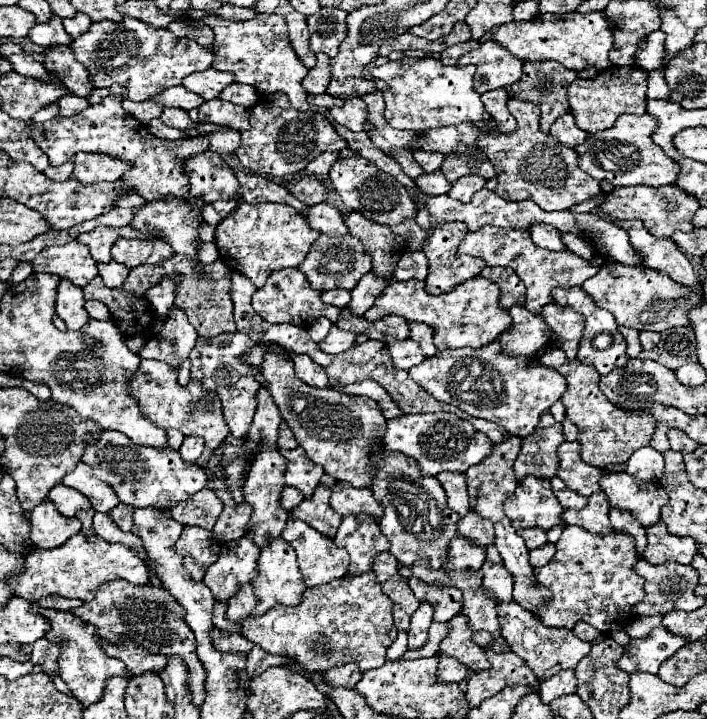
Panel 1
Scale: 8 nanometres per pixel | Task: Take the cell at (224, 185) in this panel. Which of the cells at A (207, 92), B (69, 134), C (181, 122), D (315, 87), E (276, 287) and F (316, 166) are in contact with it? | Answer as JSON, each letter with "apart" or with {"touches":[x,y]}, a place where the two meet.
{"A":"apart","B":{"touches":[190,190]},"C":"apart","D":"apart","E":"apart","F":"apart"}

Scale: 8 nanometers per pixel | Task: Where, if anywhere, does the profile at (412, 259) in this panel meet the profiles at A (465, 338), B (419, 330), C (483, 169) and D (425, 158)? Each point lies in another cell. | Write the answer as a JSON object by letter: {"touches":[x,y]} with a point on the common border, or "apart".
{"A":{"touches":[409,279]},"B":"apart","C":"apart","D":"apart"}

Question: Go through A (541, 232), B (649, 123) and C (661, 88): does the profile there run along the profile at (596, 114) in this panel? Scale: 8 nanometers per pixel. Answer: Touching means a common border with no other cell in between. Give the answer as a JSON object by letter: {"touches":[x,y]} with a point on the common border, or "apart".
{"A":"apart","B":{"touches":[615,122]},"C":{"touches":[646,84]}}

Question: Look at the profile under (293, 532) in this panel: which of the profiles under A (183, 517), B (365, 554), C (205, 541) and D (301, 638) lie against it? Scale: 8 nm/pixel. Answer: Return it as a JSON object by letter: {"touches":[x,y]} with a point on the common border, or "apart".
{"A":"apart","B":{"touches":[345,551]},"C":"apart","D":{"touches":[328,581]}}

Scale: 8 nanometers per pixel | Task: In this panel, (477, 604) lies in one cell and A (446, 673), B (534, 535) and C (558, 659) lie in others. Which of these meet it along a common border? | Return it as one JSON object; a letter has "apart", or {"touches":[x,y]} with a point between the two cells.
{"A":"apart","B":"apart","C":{"touches":[499,629]}}

